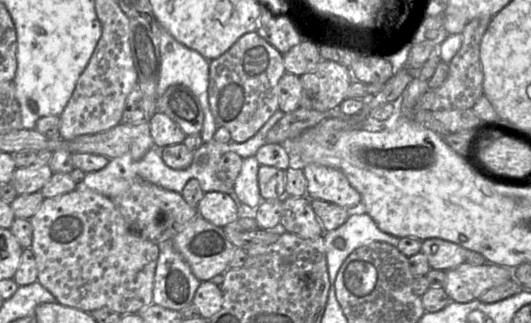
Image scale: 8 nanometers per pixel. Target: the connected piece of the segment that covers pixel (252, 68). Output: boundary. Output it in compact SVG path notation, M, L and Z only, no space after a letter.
M256 31L248 32L241 36L224 54L210 61L208 99L212 115L218 126L223 126L231 134L232 141L243 143L253 137L269 118L279 109L279 81L286 73L283 55L274 46L263 39Z

